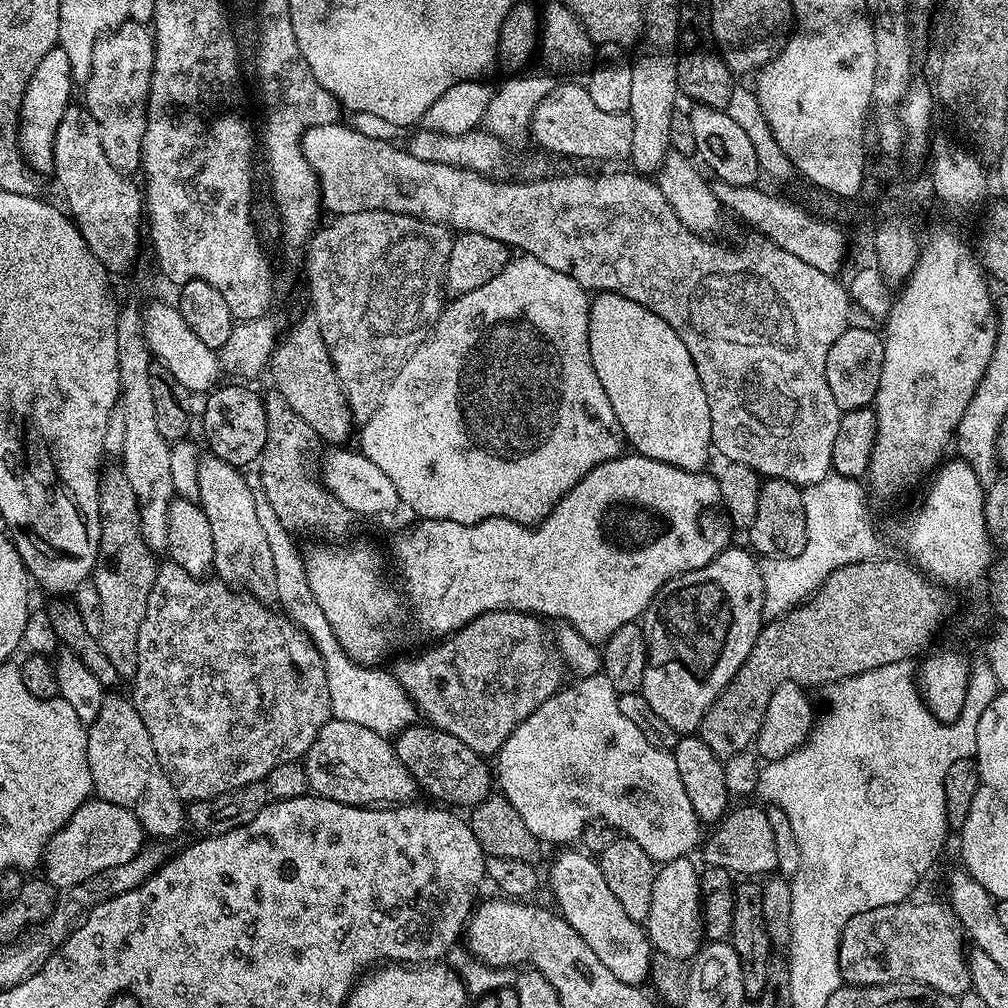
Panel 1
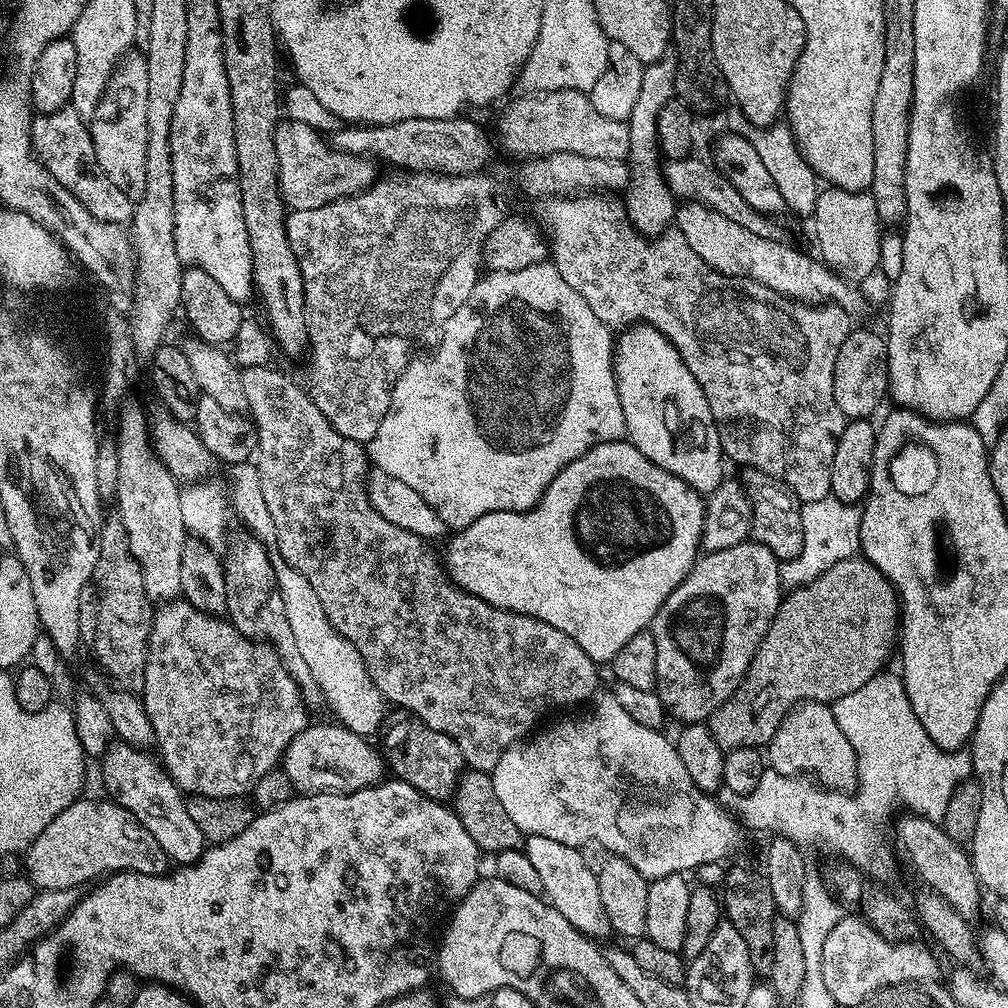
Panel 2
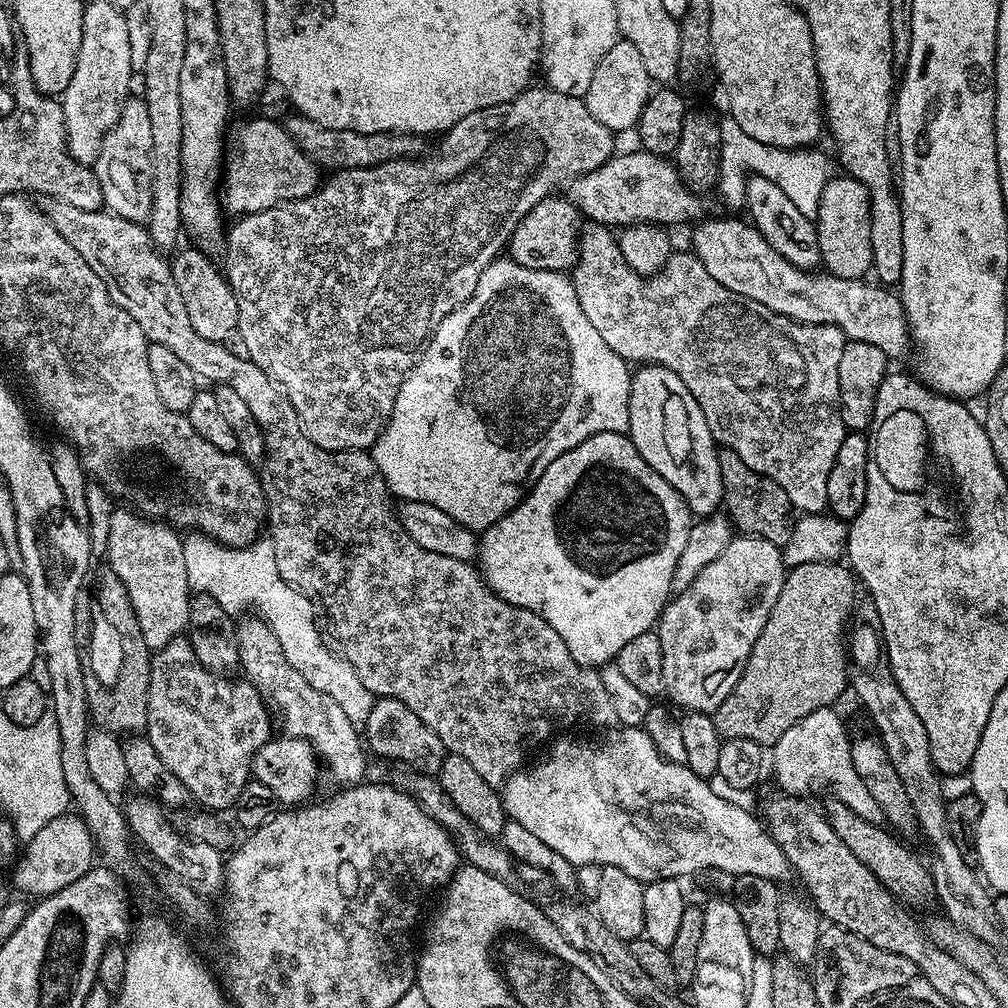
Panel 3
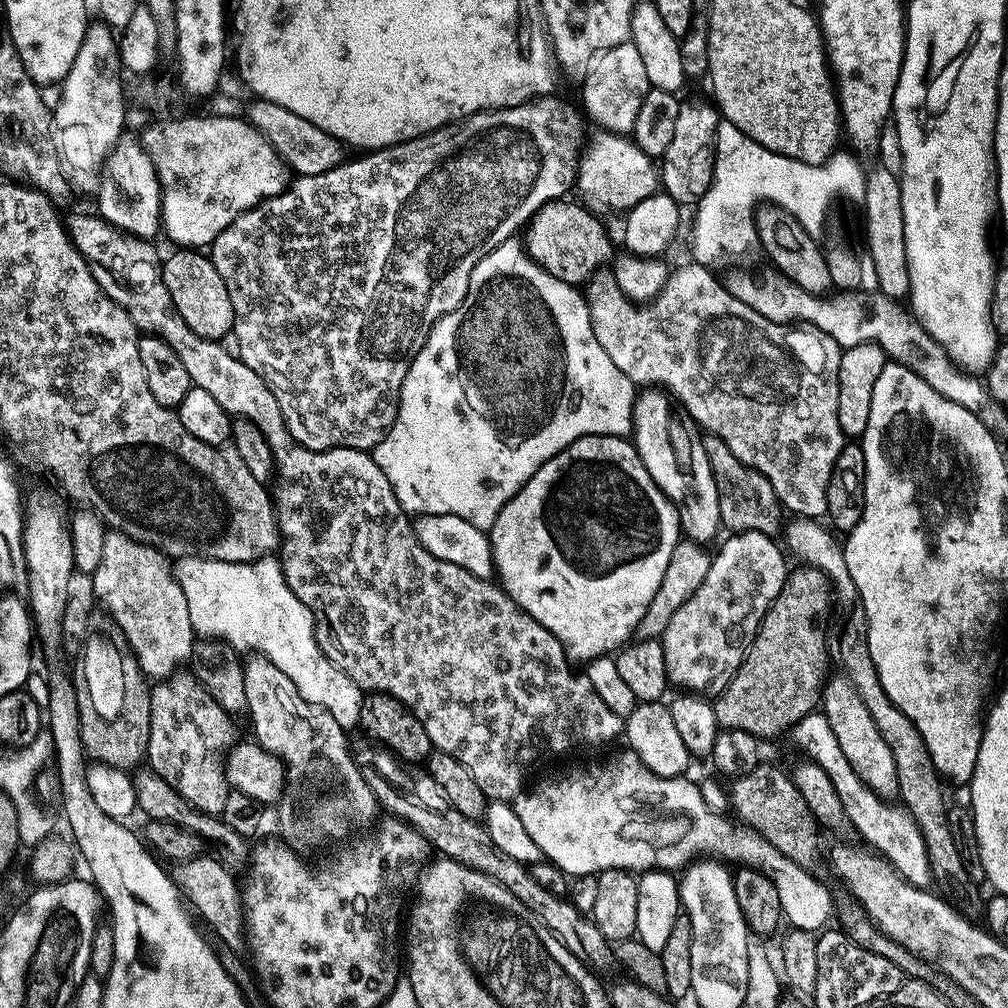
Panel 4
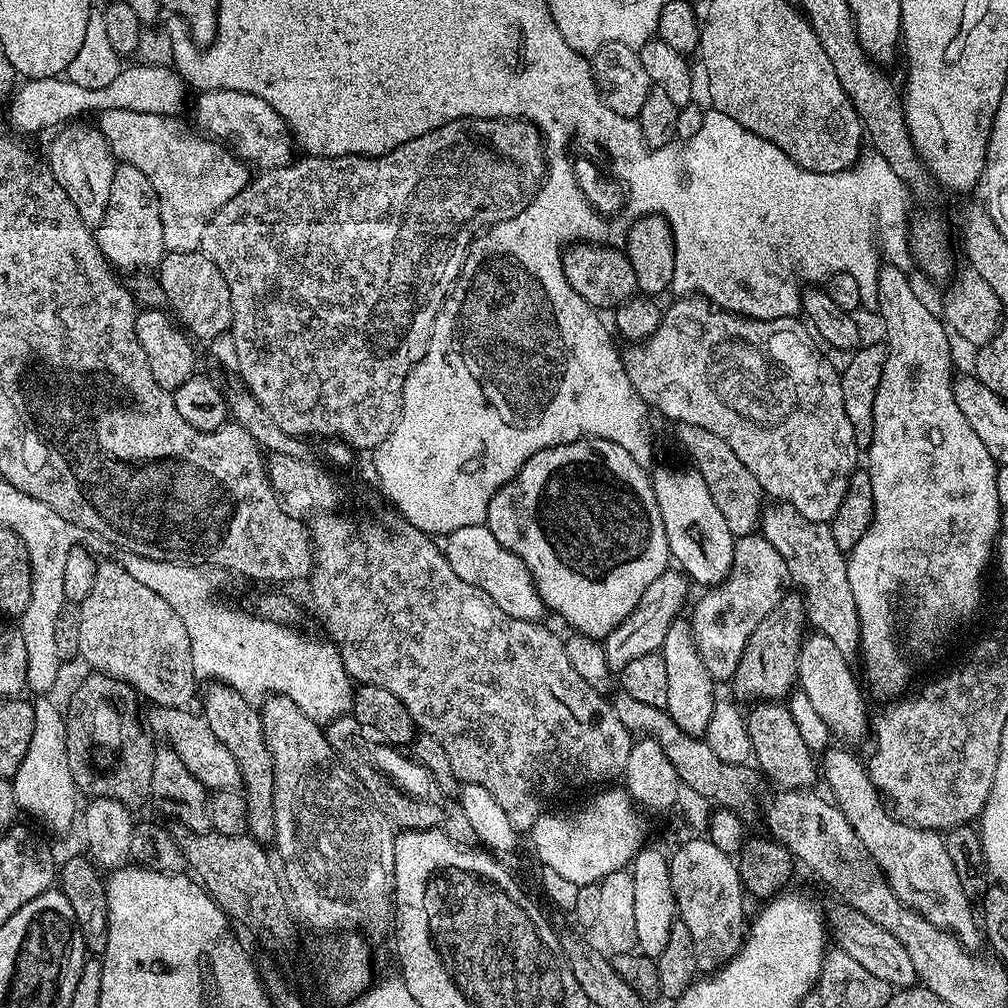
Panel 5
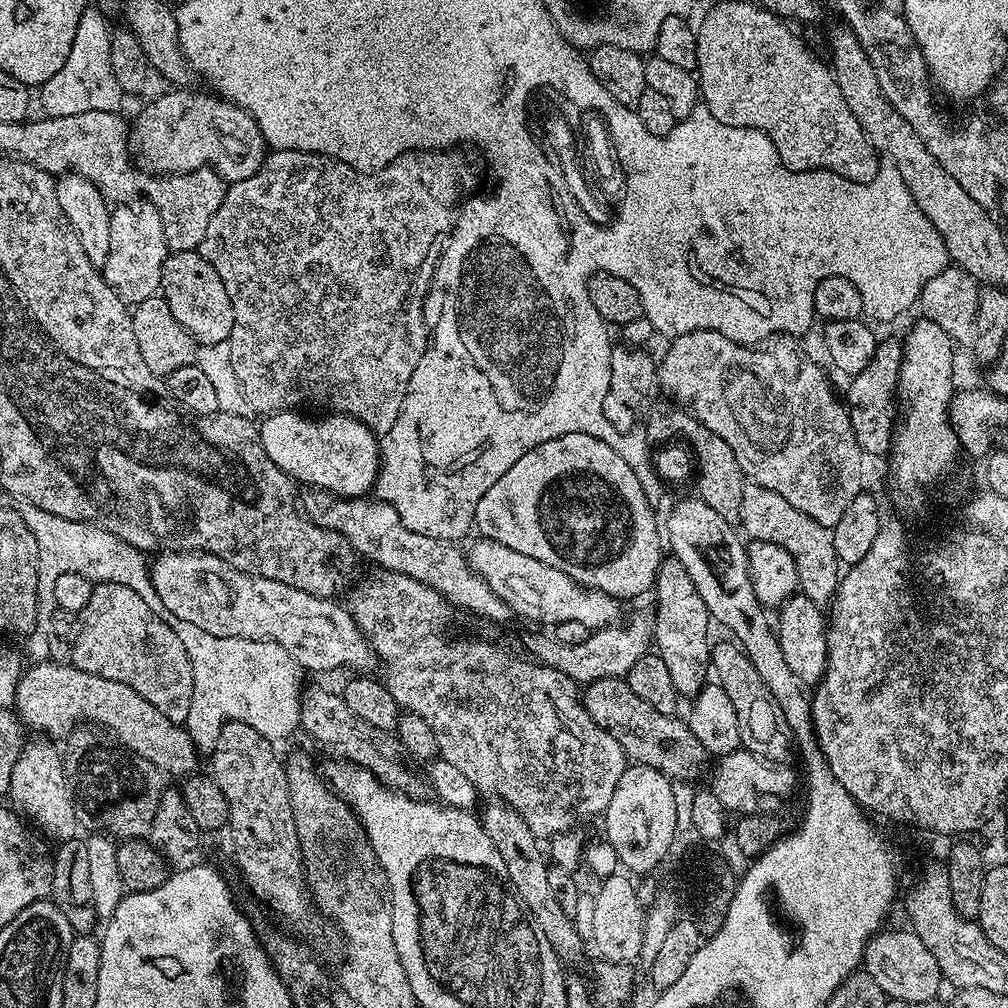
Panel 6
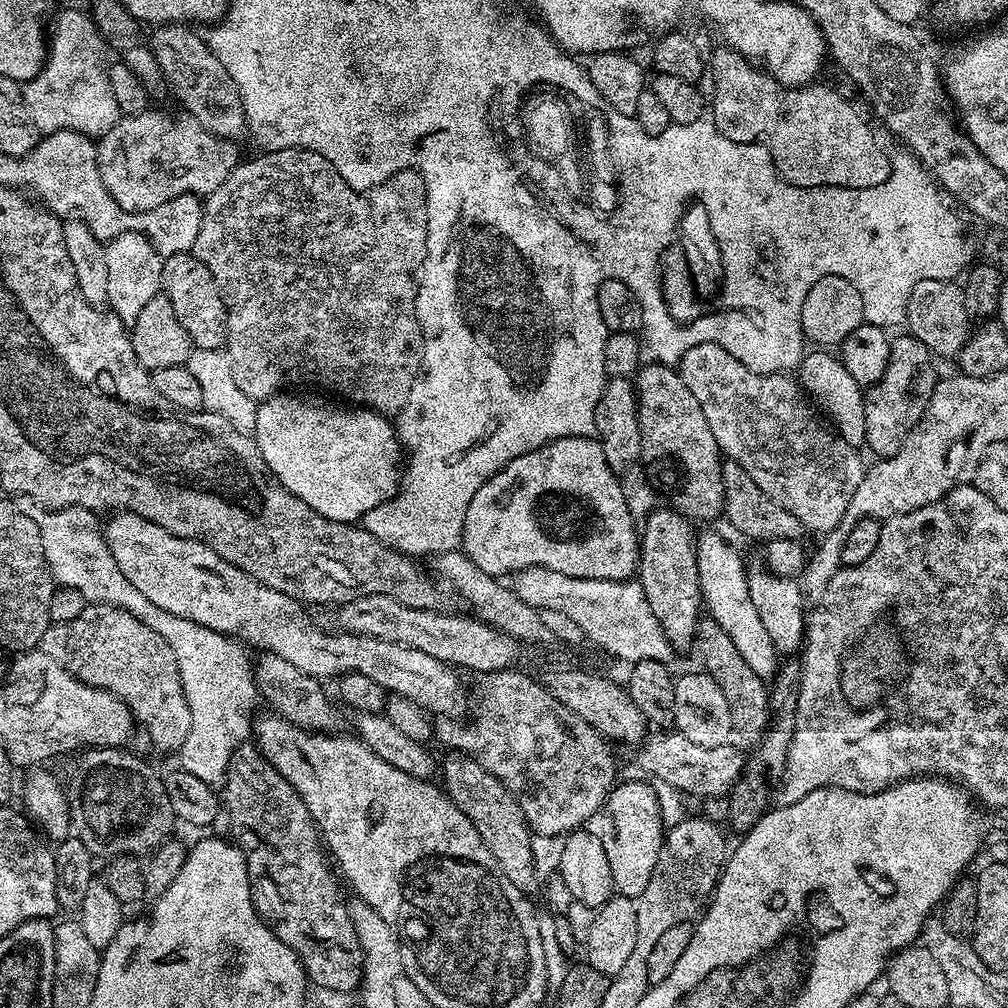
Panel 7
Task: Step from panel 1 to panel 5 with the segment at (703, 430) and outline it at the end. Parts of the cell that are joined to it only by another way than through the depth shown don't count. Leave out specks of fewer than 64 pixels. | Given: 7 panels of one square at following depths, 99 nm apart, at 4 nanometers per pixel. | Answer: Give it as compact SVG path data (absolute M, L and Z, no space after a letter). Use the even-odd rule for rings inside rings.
M695 467L660 468L651 473L654 494L658 498L658 510L662 510L662 522L666 526L666 542L679 571L703 586L720 584L728 577L734 562L737 537L730 534L726 518L714 506L714 497L706 490L706 482Z

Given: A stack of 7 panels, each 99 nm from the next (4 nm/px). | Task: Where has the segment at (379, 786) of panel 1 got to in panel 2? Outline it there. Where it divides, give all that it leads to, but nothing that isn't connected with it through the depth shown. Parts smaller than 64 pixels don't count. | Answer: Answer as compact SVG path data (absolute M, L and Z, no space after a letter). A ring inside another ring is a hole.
M339 722L331 723L309 723L285 750L282 770L290 778L293 789L300 794L311 794L357 792L363 788L376 787L386 776L383 755L377 749L375 752L365 737L354 734Z

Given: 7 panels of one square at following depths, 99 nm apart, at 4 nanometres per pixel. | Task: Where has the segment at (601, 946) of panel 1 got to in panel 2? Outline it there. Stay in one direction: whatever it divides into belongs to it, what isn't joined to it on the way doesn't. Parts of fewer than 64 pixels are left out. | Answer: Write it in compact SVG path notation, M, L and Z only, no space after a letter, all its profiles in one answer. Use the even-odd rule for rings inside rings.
M530 836L523 841L522 851L526 858L530 858L542 878L543 895L548 903L558 910L558 914L562 914L562 918L566 918L566 922L570 922L570 926L589 938L601 938L612 932L602 904L602 893L598 890L598 878L594 870L586 866L586 858L581 849L554 842L554 838Z

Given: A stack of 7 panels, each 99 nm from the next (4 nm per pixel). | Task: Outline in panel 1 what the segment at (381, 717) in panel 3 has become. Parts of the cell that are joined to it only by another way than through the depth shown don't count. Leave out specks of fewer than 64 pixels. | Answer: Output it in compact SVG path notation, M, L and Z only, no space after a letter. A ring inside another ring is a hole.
M417 722L400 731L395 737L394 747L402 766L410 770L417 785L423 791L425 788L433 796L429 797L441 805L471 810L487 796L493 795L494 772L489 761L470 750L466 742L458 742L454 734L446 734L427 722Z

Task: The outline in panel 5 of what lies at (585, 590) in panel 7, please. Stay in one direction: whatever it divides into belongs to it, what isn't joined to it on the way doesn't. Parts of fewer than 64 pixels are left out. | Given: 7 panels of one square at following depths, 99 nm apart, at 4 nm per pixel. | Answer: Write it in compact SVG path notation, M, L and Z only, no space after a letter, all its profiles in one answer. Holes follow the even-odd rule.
M484 524L474 526L462 526L458 530L447 533L442 540L442 551L444 557L450 562L450 570L462 578L462 582L470 582L470 586L480 588L506 614L512 618L522 618L523 620L543 621L546 615L544 599L538 594L536 581L532 579L530 570Z

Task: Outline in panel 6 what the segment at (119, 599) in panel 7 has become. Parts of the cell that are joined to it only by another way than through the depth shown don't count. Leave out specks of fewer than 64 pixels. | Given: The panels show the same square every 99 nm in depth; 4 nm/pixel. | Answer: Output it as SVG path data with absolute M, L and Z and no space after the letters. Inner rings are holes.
M25 500L15 501L14 507L18 514L22 514L22 522L30 526L34 542L38 542L38 598L41 617L51 617L52 613L57 611L54 582L60 572L82 574L82 578L102 584L125 584L143 600L153 599L152 578L146 567L145 553L114 538L110 530L102 530L86 522L58 518L46 510L38 510L38 506ZM181 620L175 621L172 629L186 646L186 658L190 658L194 674L194 698L186 727L197 749L215 748L220 728L229 720L246 722L246 726L254 726L258 734L273 742L300 728L302 669L282 646L269 640L218 638Z

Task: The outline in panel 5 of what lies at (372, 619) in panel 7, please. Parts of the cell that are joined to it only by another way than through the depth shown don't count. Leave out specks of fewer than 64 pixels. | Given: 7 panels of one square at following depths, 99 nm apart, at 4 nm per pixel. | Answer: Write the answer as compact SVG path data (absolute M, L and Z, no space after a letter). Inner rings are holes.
M679 570L663 572L650 586L646 586L646 594L630 610L625 620L614 629L609 636L605 636L602 643L606 662L613 670L625 668L634 658L642 658L642 654L658 652L666 642L666 630L670 630L672 621L681 615L684 608L684 599L688 596L689 577Z

